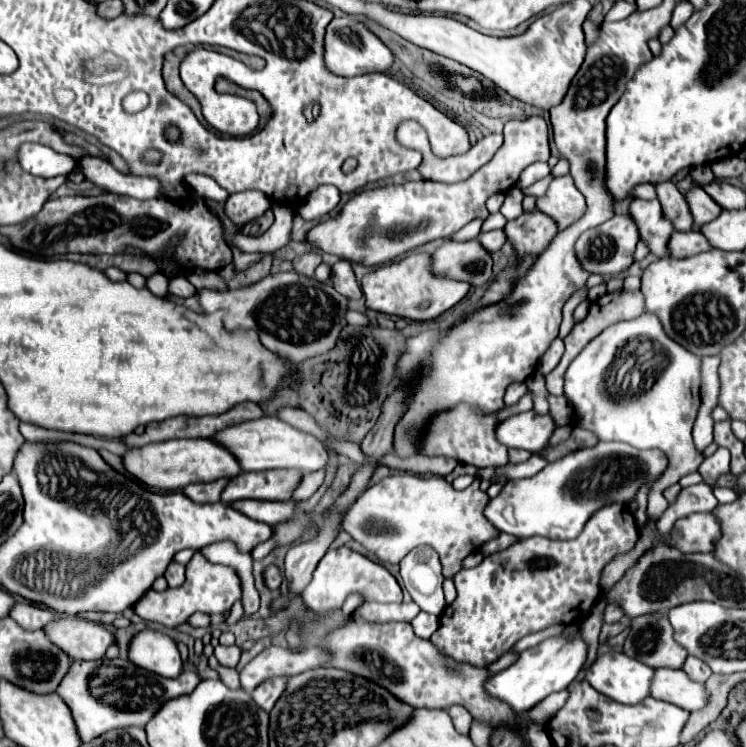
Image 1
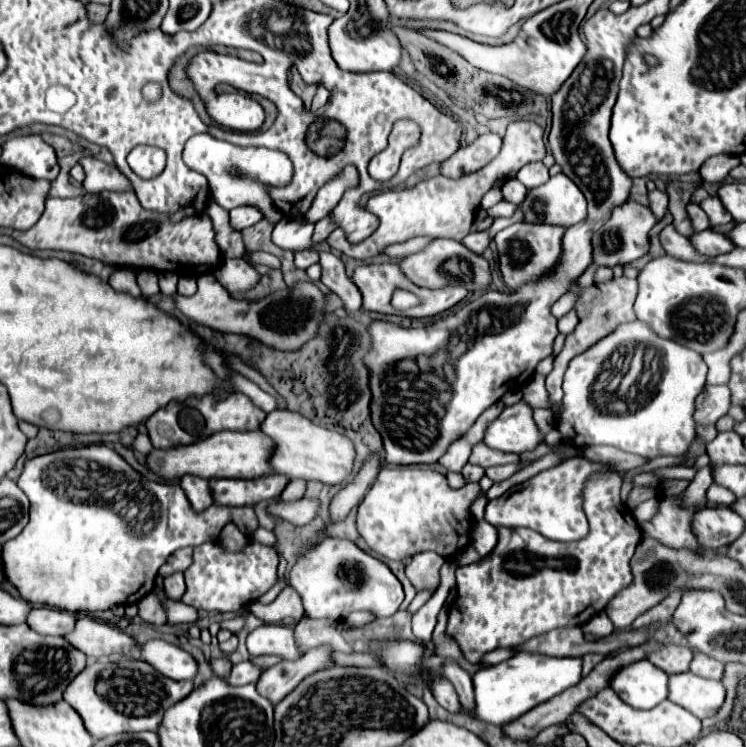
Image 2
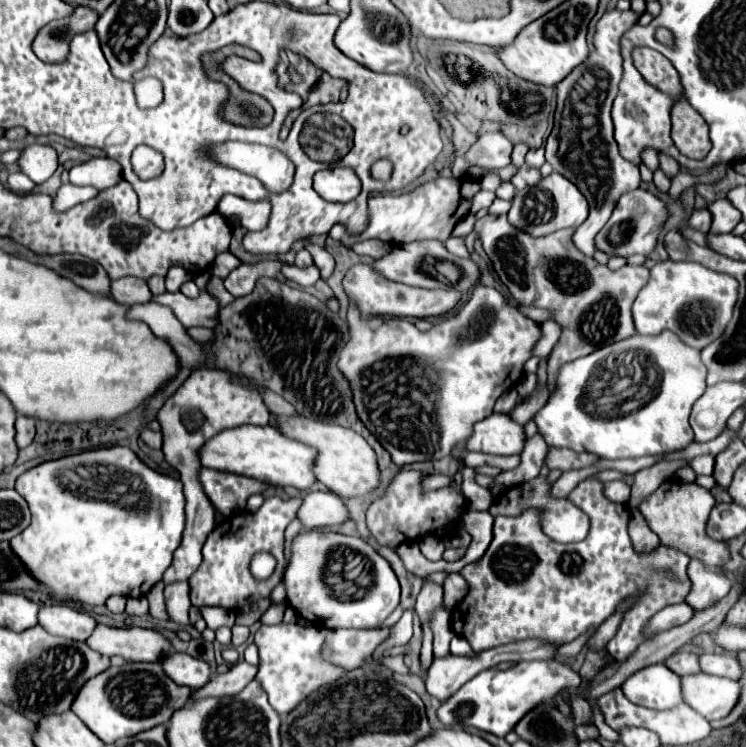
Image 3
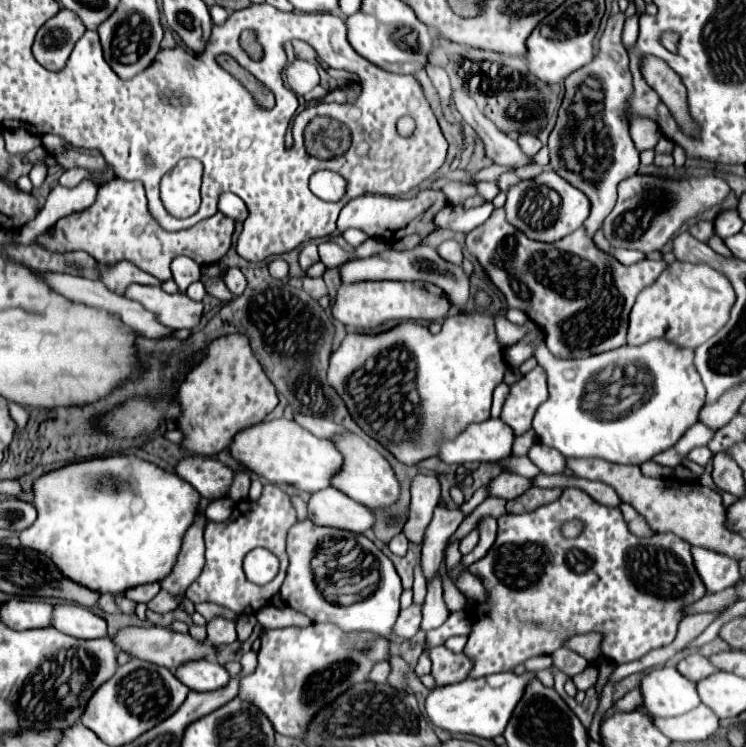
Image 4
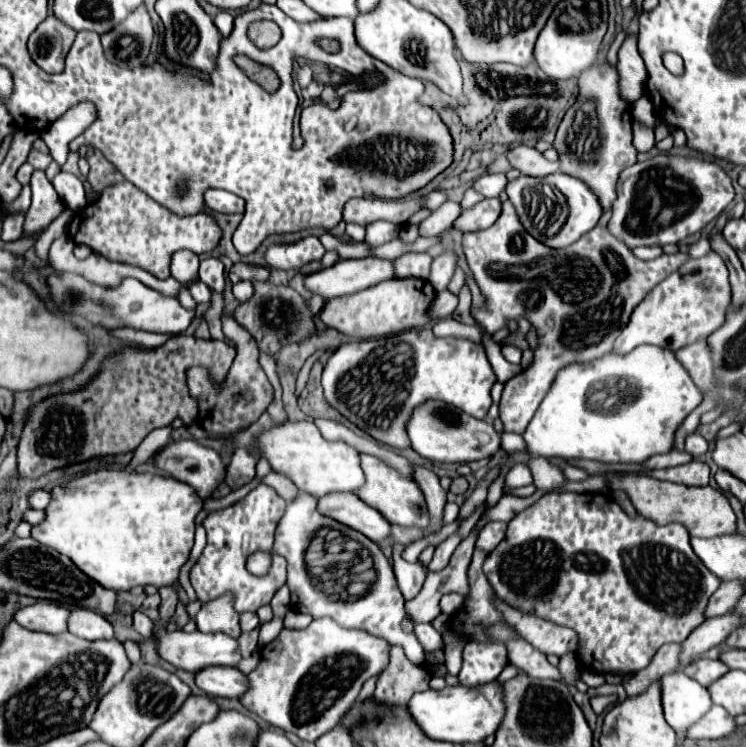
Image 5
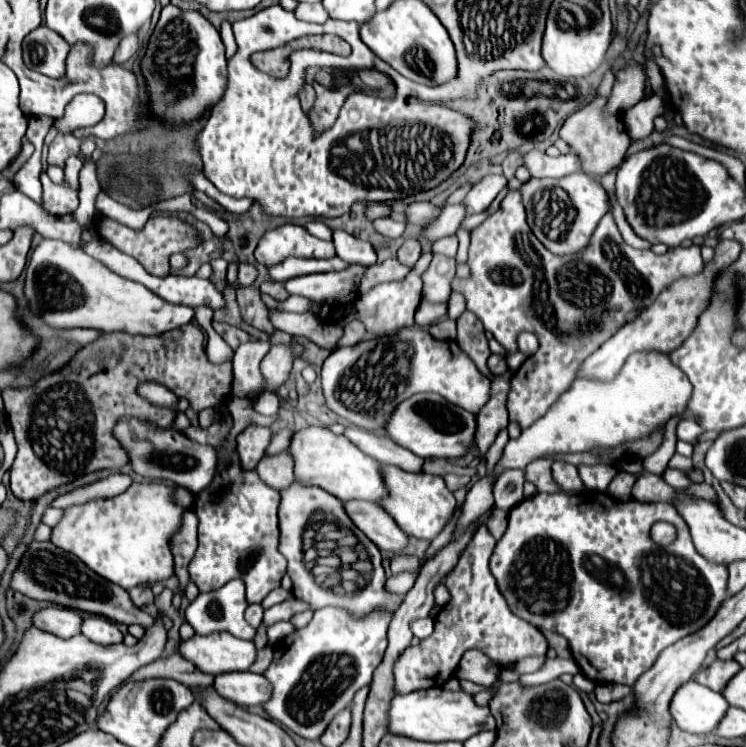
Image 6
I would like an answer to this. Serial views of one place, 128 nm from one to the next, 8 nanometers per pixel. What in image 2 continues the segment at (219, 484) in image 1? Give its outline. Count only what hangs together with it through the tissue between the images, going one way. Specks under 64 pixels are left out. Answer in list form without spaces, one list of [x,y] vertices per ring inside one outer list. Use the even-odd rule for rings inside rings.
[[[182,476],[180,486],[184,488],[184,492],[188,496],[188,502],[196,512],[204,512],[206,508],[210,508],[214,504],[212,494],[210,494],[210,486],[204,478],[200,478],[200,476]]]

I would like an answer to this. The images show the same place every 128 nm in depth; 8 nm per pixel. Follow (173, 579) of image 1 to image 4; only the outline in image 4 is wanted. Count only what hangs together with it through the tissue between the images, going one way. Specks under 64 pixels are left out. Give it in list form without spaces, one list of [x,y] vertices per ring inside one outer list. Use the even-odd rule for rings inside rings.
[[[160,590],[160,592],[148,602],[148,608],[154,610],[154,612],[170,612],[170,610],[174,610],[178,604],[180,604],[180,598],[172,598],[168,592]]]

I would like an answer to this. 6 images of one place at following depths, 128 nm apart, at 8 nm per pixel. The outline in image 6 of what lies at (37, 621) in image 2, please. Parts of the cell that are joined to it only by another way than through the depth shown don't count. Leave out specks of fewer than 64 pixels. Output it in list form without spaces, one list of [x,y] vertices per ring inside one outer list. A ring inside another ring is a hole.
[[[84,616],[82,634],[96,644],[116,644],[124,638],[118,630],[118,624],[104,616]]]

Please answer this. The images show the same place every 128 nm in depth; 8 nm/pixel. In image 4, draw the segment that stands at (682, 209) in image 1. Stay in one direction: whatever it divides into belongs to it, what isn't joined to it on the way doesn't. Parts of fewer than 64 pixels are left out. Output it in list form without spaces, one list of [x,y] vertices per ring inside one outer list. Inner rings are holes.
[[[698,222],[696,226],[690,228],[690,234],[698,238],[700,242],[708,242],[714,236],[714,224],[712,222]]]

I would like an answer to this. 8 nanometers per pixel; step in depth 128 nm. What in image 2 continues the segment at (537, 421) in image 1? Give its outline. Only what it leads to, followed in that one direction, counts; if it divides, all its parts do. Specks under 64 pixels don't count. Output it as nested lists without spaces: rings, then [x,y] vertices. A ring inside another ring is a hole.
[[[520,400],[512,406],[506,406],[502,414],[488,424],[484,434],[484,444],[502,452],[530,452],[542,442],[542,434],[538,432],[532,420],[532,408]]]

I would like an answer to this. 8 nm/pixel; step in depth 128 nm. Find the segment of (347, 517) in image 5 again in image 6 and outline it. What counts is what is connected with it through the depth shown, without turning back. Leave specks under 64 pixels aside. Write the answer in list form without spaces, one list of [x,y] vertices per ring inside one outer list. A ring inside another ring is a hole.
[[[352,500],[344,504],[346,504],[346,512],[352,518],[352,522],[380,550],[394,552],[394,554],[402,554],[406,550],[408,536],[400,530],[394,518],[380,504],[368,504],[364,500]]]

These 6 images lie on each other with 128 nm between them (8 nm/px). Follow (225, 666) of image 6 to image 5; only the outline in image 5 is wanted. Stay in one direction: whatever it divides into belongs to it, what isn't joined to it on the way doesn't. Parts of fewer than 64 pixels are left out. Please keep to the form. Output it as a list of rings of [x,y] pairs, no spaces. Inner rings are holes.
[[[174,630],[174,632],[158,632],[156,634],[158,642],[156,642],[156,648],[160,652],[160,656],[174,664],[176,668],[182,668],[182,670],[188,670],[188,672],[200,672],[208,666],[238,666],[238,662],[242,660],[242,652],[240,652],[240,644],[222,634],[222,632],[212,632],[212,634],[204,634],[204,632],[182,632],[182,630]]]

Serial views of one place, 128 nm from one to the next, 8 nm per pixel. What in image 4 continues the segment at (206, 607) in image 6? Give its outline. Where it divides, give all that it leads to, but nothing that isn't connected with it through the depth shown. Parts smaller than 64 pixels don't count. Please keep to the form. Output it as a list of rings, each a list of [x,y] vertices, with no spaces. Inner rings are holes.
[[[216,616],[210,622],[206,622],[206,630],[208,630],[208,640],[212,640],[212,644],[236,642],[236,622],[234,620]]]

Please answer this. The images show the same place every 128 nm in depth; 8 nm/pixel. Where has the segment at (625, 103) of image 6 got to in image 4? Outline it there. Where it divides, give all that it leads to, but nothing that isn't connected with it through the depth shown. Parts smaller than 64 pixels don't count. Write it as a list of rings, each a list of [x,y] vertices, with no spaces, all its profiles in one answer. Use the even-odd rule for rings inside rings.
[[[632,16],[626,20],[624,24],[624,32],[622,32],[622,44],[630,50],[636,46],[638,40],[638,16]]]

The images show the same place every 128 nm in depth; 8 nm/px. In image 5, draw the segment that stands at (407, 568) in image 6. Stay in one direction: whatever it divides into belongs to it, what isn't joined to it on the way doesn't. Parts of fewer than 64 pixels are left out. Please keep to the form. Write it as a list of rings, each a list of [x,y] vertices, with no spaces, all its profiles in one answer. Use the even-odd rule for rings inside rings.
[[[424,536],[422,540],[418,540],[418,542],[410,544],[410,546],[406,546],[404,552],[402,552],[402,558],[404,558],[404,560],[418,560],[420,552],[422,552],[430,542],[434,542],[434,536]]]

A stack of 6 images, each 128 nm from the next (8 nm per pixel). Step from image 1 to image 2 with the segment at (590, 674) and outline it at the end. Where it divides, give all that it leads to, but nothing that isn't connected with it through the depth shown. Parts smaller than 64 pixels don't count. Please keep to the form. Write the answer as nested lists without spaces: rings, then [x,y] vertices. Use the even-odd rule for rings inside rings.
[[[652,662],[630,664],[612,680],[610,688],[634,708],[654,708],[668,698],[668,674]]]

